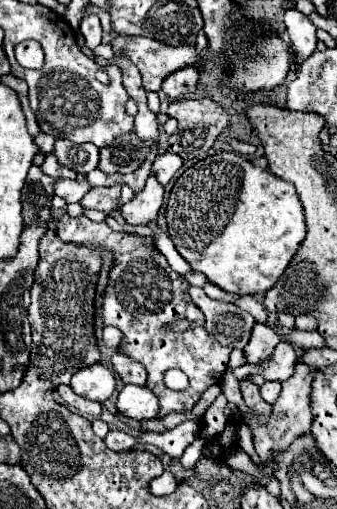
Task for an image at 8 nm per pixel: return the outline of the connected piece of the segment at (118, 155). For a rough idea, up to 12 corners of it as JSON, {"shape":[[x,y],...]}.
{"shape":[[134,132],[100,148],[100,170],[130,174],[142,166],[156,142]]}

